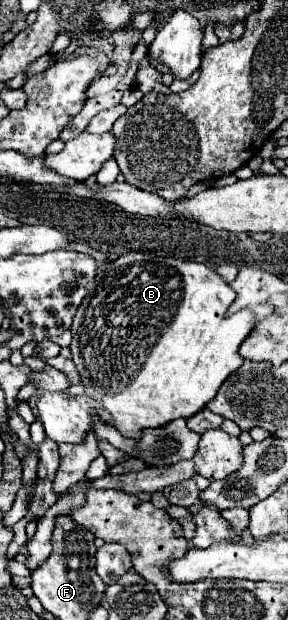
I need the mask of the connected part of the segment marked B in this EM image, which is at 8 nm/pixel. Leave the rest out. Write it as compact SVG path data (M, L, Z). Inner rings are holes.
M126 253L112 263L100 265L72 323L74 337L70 351L80 381L86 385L86 393L69 396L46 391L36 399L38 417L44 423L46 437L56 443L82 441L82 437L92 429L90 409L94 409L102 421L114 425L124 437L138 439L144 427L166 425L178 417L188 419L198 409L206 407L226 377L242 365L244 359L240 357L238 347L256 325L256 315L248 309L228 315L234 295L234 289L230 289L218 271L198 261L158 257L154 253ZM110 389L114 389L112 415L101 405Z

